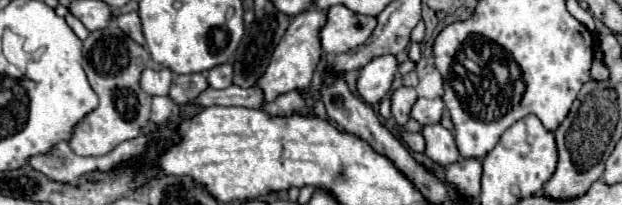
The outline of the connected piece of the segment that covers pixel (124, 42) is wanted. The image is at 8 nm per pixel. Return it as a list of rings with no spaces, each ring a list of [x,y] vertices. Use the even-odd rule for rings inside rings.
[[[116,21],[110,23],[106,29],[92,31],[88,39],[84,41],[84,71],[88,75],[88,81],[96,95],[100,97],[100,105],[88,113],[78,125],[70,139],[70,147],[78,155],[106,155],[122,141],[134,139],[142,133],[142,129],[150,123],[150,103],[152,97],[140,89],[138,79],[142,69],[148,63],[150,53],[146,47],[132,41],[120,27],[116,27]]]

